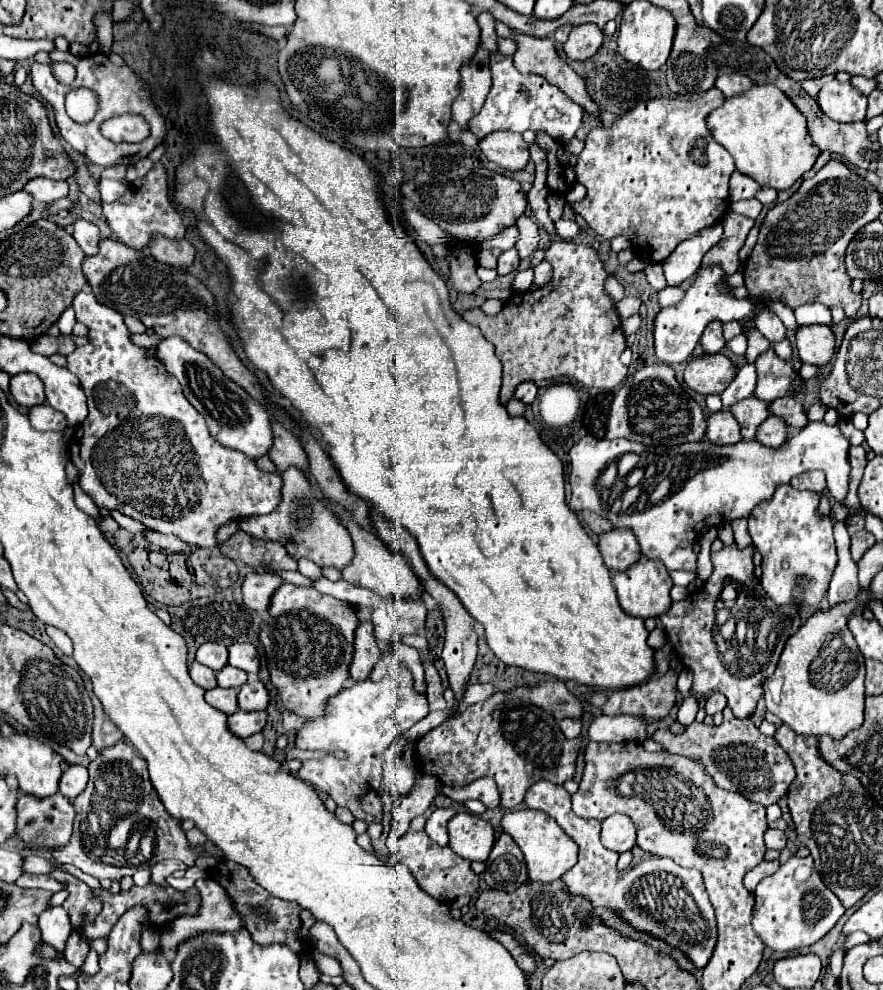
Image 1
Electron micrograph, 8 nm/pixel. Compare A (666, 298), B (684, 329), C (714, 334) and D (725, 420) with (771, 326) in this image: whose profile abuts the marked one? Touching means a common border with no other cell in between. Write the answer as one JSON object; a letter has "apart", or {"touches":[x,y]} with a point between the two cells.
{"A":"apart","B":{"touches":[759,312]},"C":"apart","D":"apart"}

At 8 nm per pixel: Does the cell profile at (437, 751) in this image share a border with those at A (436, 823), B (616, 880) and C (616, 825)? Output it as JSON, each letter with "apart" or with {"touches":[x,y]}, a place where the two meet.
{"A":"apart","B":{"touches":[537,782]},"C":"apart"}

